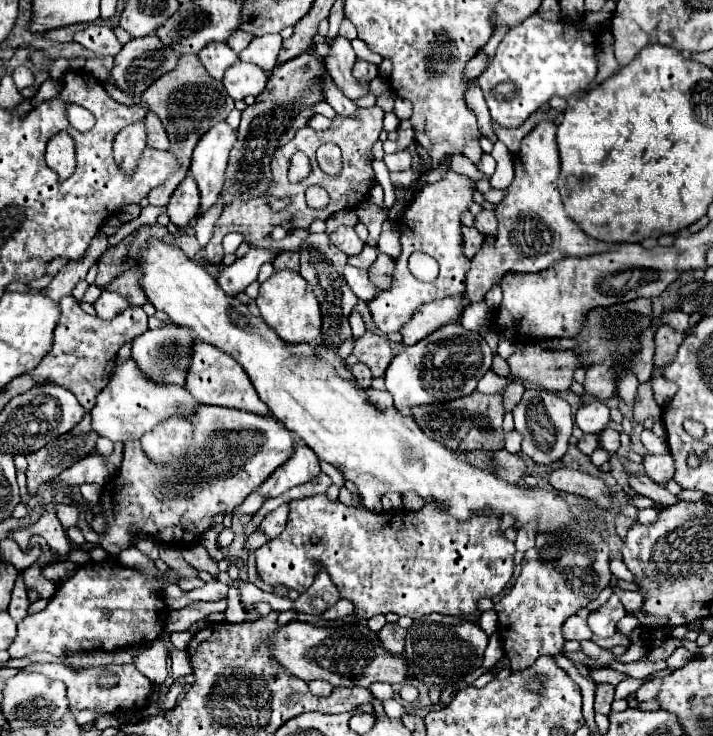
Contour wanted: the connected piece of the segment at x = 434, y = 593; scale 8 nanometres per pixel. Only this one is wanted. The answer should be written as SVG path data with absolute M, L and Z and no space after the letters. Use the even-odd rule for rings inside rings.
M315 494L289 502L289 520L285 530L255 552L257 574L267 586L285 586L289 590L305 592L319 570L325 570L341 598L353 602L353 614L365 620L389 612L409 618L439 612L477 622L481 616L481 610L477 608L479 600L497 596L507 586L515 568L515 544L505 538L499 524L499 516L471 516L465 522L457 522L435 502L425 504L417 512L401 510L375 514L367 508L345 506L339 500L331 502L327 494ZM311 534L319 536L321 542L311 544Z

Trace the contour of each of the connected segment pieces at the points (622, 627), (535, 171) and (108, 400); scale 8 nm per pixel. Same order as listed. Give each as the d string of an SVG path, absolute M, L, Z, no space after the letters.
M627 614L627 616L617 624L617 632L625 634L627 638L629 638L629 634L631 634L635 628L637 628L637 618L631 616L631 614Z
M539 122L523 140L521 152L513 156L515 178L505 190L505 198L493 208L497 216L497 234L493 242L483 242L483 248L473 256L471 268L467 272L467 290L465 298L469 302L483 300L485 292L499 284L503 274L509 270L517 272L539 272L547 266L577 256L591 256L611 250L611 244L599 242L587 236L575 222L571 222L561 204L557 190L559 176L559 152L555 144L555 122Z
M129 358L125 360L123 364L117 364L115 368L115 374L113 378L109 380L107 388L103 388L103 392L97 396L97 404L95 408L89 412L91 414L91 430L99 436L105 436L113 442L127 442L127 440L139 440L145 432L149 432L151 428L155 428L155 424L171 418L171 416L181 416L185 418L185 414L181 414L181 408L197 408L199 402L193 400L193 396L189 396L189 392L185 388L179 388L179 386L159 386L159 384L153 384L149 380L145 380L145 376L135 368L135 362Z

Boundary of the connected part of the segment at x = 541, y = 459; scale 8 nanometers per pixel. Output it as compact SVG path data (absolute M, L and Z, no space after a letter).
M525 390L521 402L513 408L515 430L523 434L523 454L535 460L537 464L549 466L561 460L567 452L571 430L573 430L573 414L571 406L555 396L553 392L539 392L539 390Z

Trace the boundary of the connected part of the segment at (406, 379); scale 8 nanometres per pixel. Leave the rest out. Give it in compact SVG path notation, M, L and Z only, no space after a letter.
M451 322L437 328L417 344L403 346L389 362L383 378L387 390L395 398L395 406L407 410L419 404L449 402L459 396L469 396L489 368L491 348L485 338L479 332L465 330L461 322Z

